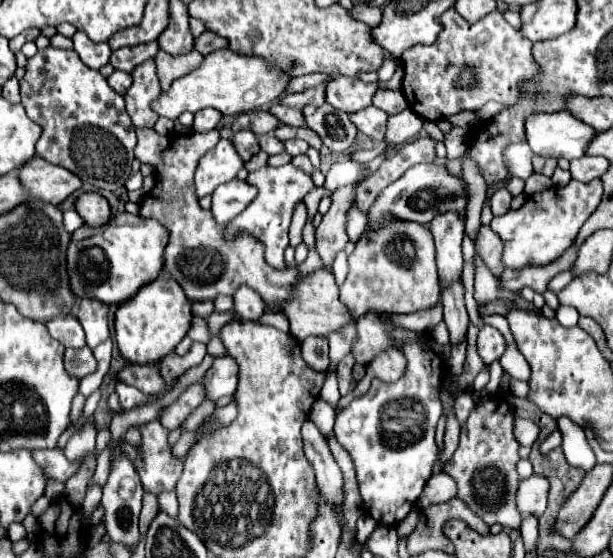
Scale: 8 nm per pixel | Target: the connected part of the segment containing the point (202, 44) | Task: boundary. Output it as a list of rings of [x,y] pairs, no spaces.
[[[204,31],[198,39],[196,39],[196,51],[200,51],[202,55],[208,55],[208,51],[216,51],[216,49],[226,49],[228,41],[220,39],[220,35],[212,35],[212,31]]]

